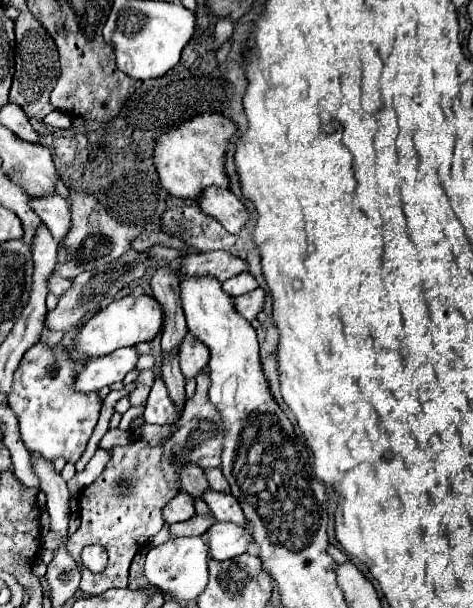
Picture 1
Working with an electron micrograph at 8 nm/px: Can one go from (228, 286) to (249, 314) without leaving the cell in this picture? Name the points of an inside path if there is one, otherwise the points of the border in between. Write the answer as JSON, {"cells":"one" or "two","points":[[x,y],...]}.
{"cells":"two","points":[[232,298],[240,297],[241,295],[250,293],[251,291],[257,289],[258,287]]}

